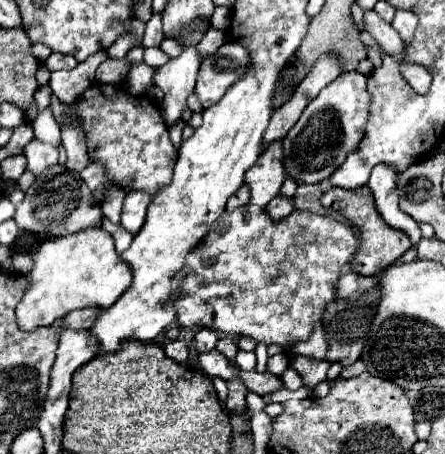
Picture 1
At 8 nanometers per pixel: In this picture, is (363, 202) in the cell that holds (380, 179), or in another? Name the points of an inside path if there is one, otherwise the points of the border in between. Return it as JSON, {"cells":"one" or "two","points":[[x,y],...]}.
{"cells":"two","points":[[367,184],[370,192],[373,194],[377,211],[385,219],[386,224],[395,227],[396,230],[404,231],[409,236],[412,245]]}

